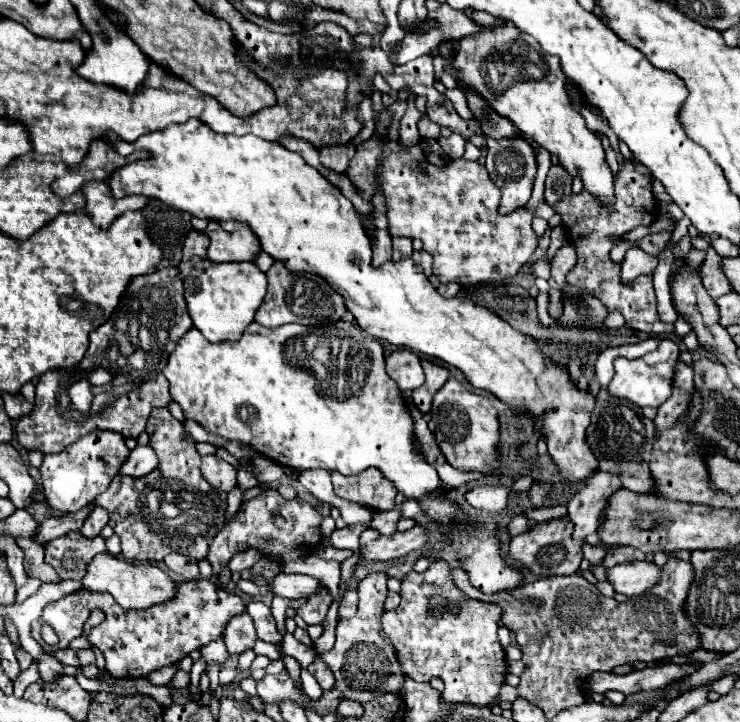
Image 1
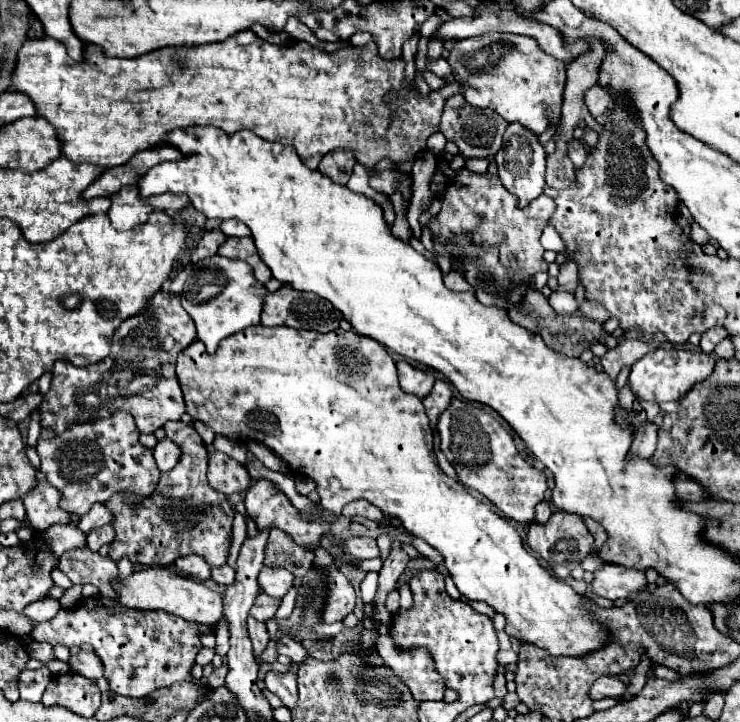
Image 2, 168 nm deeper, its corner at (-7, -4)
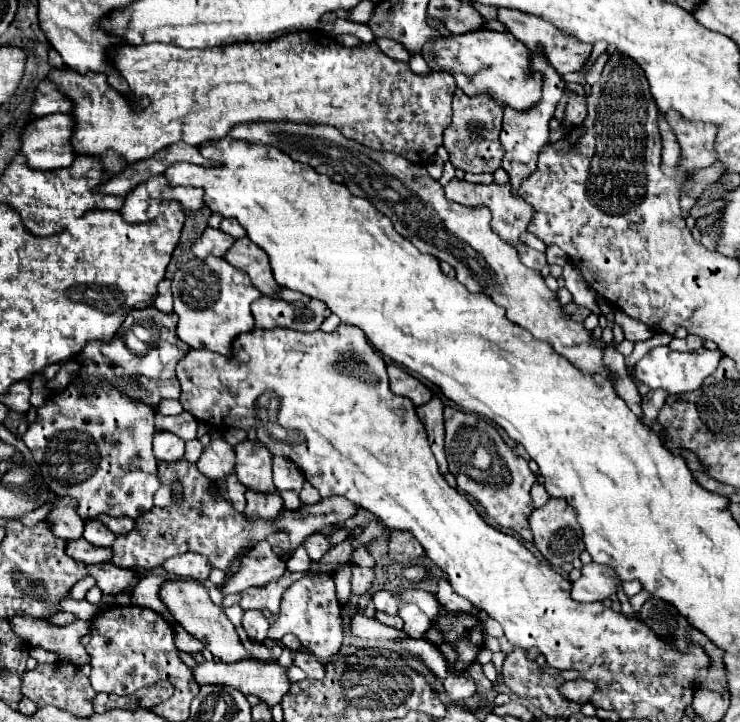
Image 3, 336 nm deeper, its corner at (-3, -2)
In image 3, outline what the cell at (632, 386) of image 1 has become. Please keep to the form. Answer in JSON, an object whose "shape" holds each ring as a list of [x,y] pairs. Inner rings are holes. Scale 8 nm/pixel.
{"shape":[[[659,346],[659,348],[651,348],[633,368],[635,378],[645,384],[649,390],[665,390],[669,394],[681,394],[681,392],[691,392],[697,390],[701,386],[701,382],[711,376],[717,368],[717,362],[723,354],[711,352],[707,348],[695,350],[695,352],[675,352],[669,350],[667,346]]]}

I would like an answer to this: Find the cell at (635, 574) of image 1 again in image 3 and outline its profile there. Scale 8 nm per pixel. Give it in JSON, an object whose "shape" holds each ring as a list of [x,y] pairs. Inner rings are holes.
{"shape":[[[595,562],[583,566],[581,578],[573,582],[571,598],[577,602],[601,602],[617,592],[621,578],[609,570],[609,566],[599,566]]]}

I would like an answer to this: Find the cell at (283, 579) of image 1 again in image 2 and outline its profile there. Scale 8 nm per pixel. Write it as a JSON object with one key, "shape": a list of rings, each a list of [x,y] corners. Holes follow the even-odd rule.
{"shape":[[[263,566],[257,578],[261,590],[273,598],[283,598],[285,592],[293,586],[293,574],[285,568],[269,568]]]}

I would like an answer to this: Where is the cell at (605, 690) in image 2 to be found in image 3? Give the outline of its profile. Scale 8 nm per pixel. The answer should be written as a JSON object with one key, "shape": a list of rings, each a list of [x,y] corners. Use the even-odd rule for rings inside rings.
{"shape":[[[571,680],[571,682],[565,682],[561,686],[561,694],[577,704],[585,704],[593,694],[597,692],[597,684],[589,682],[589,680]]]}

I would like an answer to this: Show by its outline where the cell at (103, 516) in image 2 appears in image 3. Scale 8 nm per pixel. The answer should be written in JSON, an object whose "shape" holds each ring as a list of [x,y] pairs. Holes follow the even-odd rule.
{"shape":[[[101,516],[101,518],[97,518],[97,520],[105,522],[105,526],[109,526],[109,530],[113,530],[115,534],[127,534],[127,532],[133,530],[133,526],[135,526],[135,520],[133,520],[133,518],[127,518],[127,516],[121,516],[121,518]]]}

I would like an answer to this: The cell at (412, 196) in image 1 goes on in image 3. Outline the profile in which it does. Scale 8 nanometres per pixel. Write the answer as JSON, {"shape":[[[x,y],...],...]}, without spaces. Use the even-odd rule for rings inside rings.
{"shape":[[[453,178],[447,186],[445,186],[445,194],[449,200],[453,202],[459,202],[459,204],[465,204],[465,206],[487,206],[492,213],[491,228],[492,230],[505,242],[509,242],[511,246],[517,248],[519,252],[519,258],[525,266],[529,268],[535,268],[535,270],[541,270],[547,260],[545,260],[545,254],[543,252],[537,252],[533,248],[529,248],[523,240],[521,240],[521,234],[527,230],[527,224],[531,222],[535,210],[533,206],[529,206],[525,200],[513,196],[511,192],[511,186],[509,184],[473,184],[473,182],[467,182],[467,180],[457,180]]]}

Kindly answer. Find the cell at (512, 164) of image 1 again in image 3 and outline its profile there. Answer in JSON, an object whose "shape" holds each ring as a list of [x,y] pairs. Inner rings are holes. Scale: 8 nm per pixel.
{"shape":[[[533,54],[533,70],[543,74],[543,98],[541,102],[527,110],[527,112],[517,112],[511,108],[505,108],[505,116],[503,116],[503,130],[501,130],[501,146],[505,148],[505,158],[503,158],[503,168],[509,174],[509,182],[513,188],[513,194],[519,196],[519,188],[521,182],[525,182],[525,178],[529,178],[529,174],[533,174],[533,170],[537,168],[537,158],[541,154],[541,150],[549,144],[549,120],[553,118],[555,106],[563,96],[565,90],[565,82],[561,78],[561,74],[557,74],[553,70],[553,66],[549,66],[549,62],[545,58],[541,58],[541,54]]]}

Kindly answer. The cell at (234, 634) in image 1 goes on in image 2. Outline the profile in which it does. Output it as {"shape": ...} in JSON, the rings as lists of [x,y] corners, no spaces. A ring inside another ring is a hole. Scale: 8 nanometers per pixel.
{"shape":[[[249,616],[247,618],[247,628],[249,628],[249,638],[253,642],[253,652],[255,652],[255,656],[259,656],[267,648],[267,644],[269,644],[267,624]]]}

